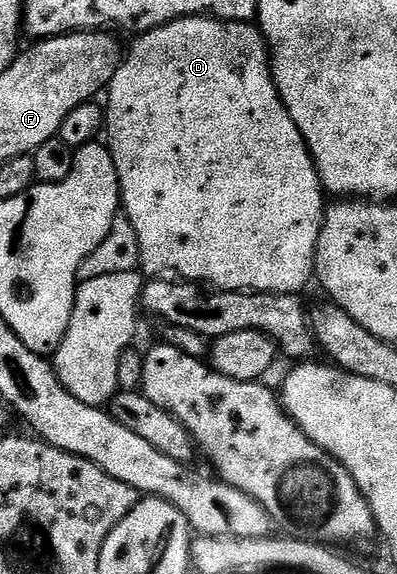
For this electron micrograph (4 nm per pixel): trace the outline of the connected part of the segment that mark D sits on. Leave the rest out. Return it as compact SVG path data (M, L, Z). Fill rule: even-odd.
M186 16L136 35L132 40L135 41L131 49L128 52L126 49L105 89L105 143L117 166L122 215L127 216L133 230L137 230L137 242L141 246L139 268L151 278L174 274L220 292L276 292L282 296L302 293L302 288L315 280L315 255L321 238L325 193L305 138L301 138L301 130L297 130L293 118L289 118L289 110L283 105L271 76L267 42L262 32L251 22Z

